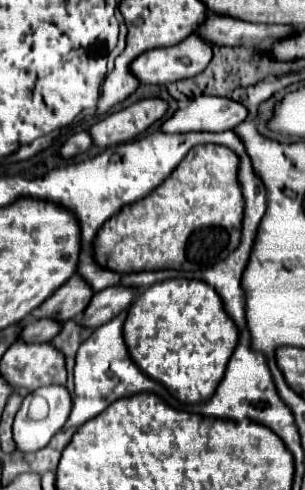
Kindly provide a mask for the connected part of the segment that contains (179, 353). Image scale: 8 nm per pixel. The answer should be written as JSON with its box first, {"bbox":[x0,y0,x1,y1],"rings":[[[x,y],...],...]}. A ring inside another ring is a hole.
{"bbox":[124,279,238,403],"rings":[[[168,279],[162,283],[154,283],[144,293],[140,293],[128,309],[128,317],[124,323],[124,341],[134,363],[150,379],[164,383],[166,389],[182,403],[200,403],[212,397],[216,385],[222,381],[226,363],[234,353],[234,347],[238,345],[238,329],[226,313],[220,295],[212,287],[206,287],[206,291],[192,299],[190,289],[186,289],[186,281],[182,283],[184,285],[180,285],[180,279]]]}

